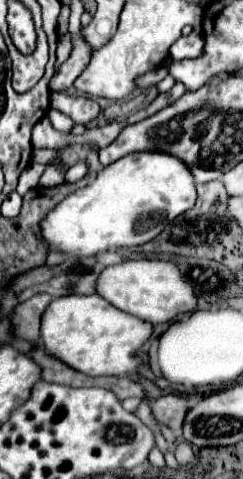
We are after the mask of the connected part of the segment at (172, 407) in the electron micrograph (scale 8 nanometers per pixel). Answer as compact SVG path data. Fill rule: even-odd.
M175 393L163 395L151 403L157 423L171 427L177 433L177 437L181 437L181 425L185 423L185 413L189 411L189 407L189 399Z

